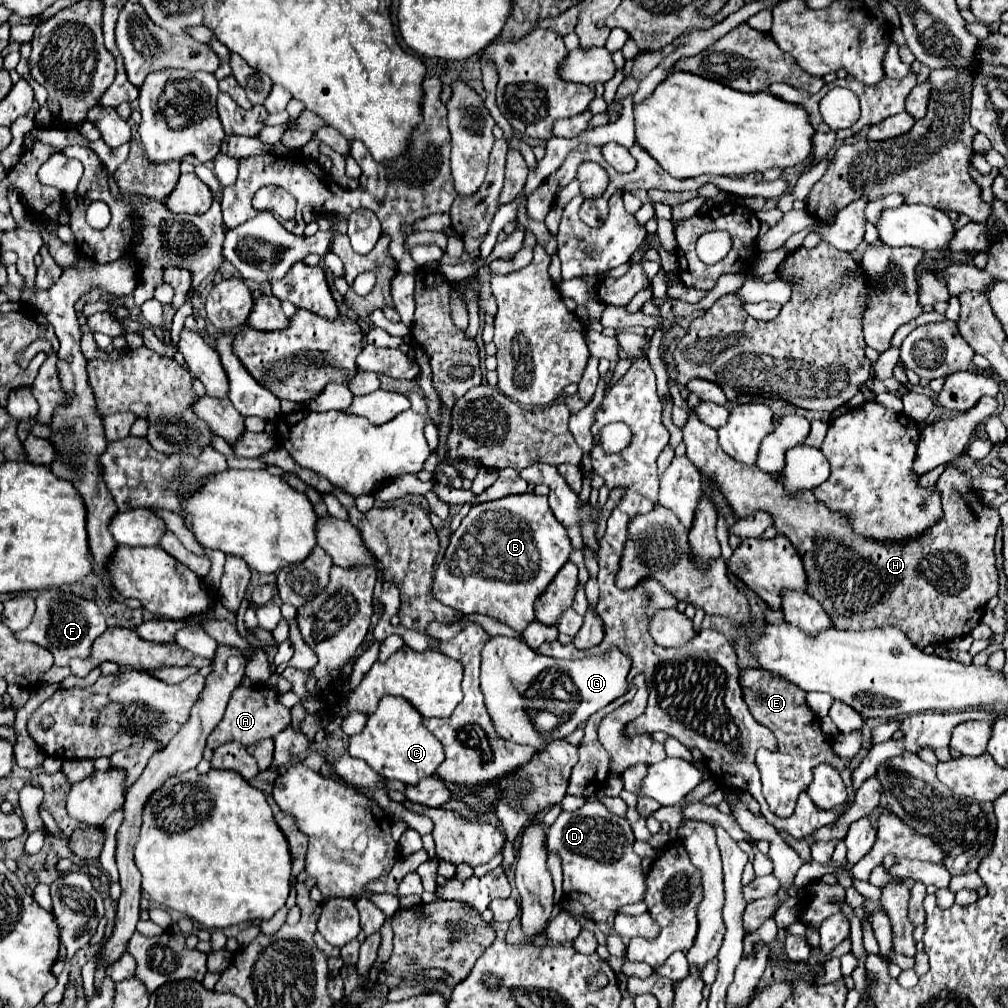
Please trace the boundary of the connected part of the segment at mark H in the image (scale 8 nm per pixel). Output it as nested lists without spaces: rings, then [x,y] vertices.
[[[695,410],[689,412],[689,418],[683,424],[681,432],[687,446],[687,458],[693,460],[693,464],[699,468],[703,482],[713,484],[721,492],[737,520],[758,510],[771,512],[775,516],[777,532],[785,534],[803,556],[809,576],[809,594],[813,594],[821,602],[837,628],[857,630],[897,626],[903,632],[907,628],[907,638],[911,638],[915,646],[925,648],[927,644],[945,644],[957,636],[967,636],[981,622],[985,604],[993,596],[997,596],[993,542],[999,528],[999,514],[995,508],[987,506],[979,498],[977,490],[971,484],[973,478],[965,470],[959,470],[955,462],[951,462],[937,480],[937,488],[943,494],[945,508],[945,516],[941,518],[941,522],[917,540],[909,540],[907,544],[889,544],[853,534],[847,518],[841,512],[831,512],[829,508],[825,508],[811,492],[787,496],[787,490],[783,488],[783,474],[779,474],[779,480],[775,480],[773,474],[763,472],[755,466],[739,464],[737,460],[727,456],[717,442],[717,430],[703,424],[699,416],[695,416]]]

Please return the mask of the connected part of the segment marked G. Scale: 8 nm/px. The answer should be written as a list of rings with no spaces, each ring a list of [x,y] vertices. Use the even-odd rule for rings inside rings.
[[[491,636],[481,652],[481,692],[485,696],[485,708],[491,716],[493,728],[503,740],[543,750],[547,742],[567,738],[591,714],[595,714],[599,708],[607,706],[615,698],[623,696],[627,692],[625,678],[629,668],[631,660],[623,656],[617,648],[613,648],[607,656],[587,656],[581,660],[555,660],[551,656],[535,652],[533,648],[527,648],[527,644],[519,638]],[[559,682],[563,686],[561,692],[557,690]],[[545,686],[549,688],[549,692],[547,698],[543,700],[543,708],[559,718],[559,726],[549,736],[539,736],[533,724],[533,718],[537,714],[535,692]]]

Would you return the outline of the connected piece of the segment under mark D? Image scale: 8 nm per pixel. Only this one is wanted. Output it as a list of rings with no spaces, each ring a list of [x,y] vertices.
[[[587,800],[575,812],[561,812],[547,832],[547,848],[557,854],[563,864],[563,894],[581,902],[587,918],[593,922],[605,922],[609,916],[619,914],[627,904],[641,902],[647,892],[647,876],[641,868],[641,858],[633,850],[635,836],[629,822],[623,816],[611,814],[601,800]]]

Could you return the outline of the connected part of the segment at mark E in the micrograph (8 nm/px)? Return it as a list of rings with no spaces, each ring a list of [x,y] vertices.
[[[743,668],[741,670],[741,686],[743,686],[743,698],[759,724],[773,730],[773,734],[779,740],[779,751],[771,752],[760,748],[756,753],[756,765],[763,782],[763,796],[771,808],[773,814],[787,818],[795,810],[797,796],[811,784],[813,774],[811,770],[821,764],[829,762],[837,770],[849,764],[849,758],[839,758],[831,752],[831,742],[825,736],[819,726],[817,716],[811,712],[811,708],[805,702],[805,692],[799,692],[795,684],[787,684],[787,680],[775,680],[775,676],[767,676],[761,668]]]

